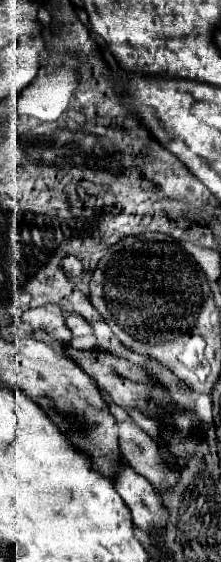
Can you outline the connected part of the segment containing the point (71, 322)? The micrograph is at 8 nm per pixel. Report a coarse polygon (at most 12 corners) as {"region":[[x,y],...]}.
{"region":[[67,314],[73,336],[91,334],[91,324],[81,314]]}

